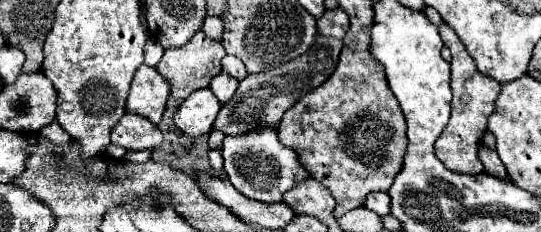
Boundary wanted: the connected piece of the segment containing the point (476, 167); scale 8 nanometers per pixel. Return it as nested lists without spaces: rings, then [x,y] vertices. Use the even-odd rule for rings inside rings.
[[[439,26],[439,34],[445,42],[445,46],[451,50],[453,60],[451,60],[451,90],[453,90],[453,102],[451,102],[451,120],[441,132],[439,140],[435,142],[435,152],[437,158],[453,172],[469,172],[469,174],[479,174],[483,172],[481,160],[477,158],[477,148],[481,142],[481,134],[487,130],[487,116],[493,112],[493,102],[497,94],[501,92],[501,84],[485,74],[481,74],[461,44],[461,40],[455,36],[455,32],[447,26]]]

